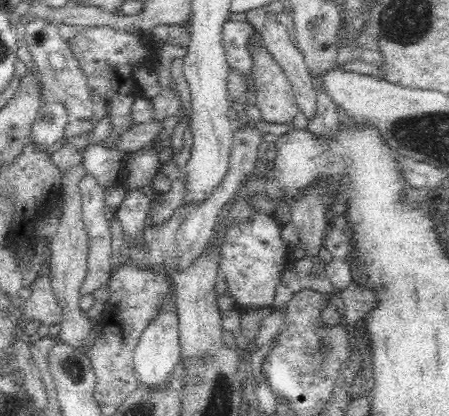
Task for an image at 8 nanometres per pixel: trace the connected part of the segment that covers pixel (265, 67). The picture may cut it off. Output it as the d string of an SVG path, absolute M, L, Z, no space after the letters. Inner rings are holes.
M254 33L249 37L247 50L253 56L251 83L256 88L257 102L255 105L261 111L262 120L281 125L292 123L299 109L291 82L287 79L281 66L275 61L275 58L268 52L260 34ZM249 42L254 44L251 45Z

